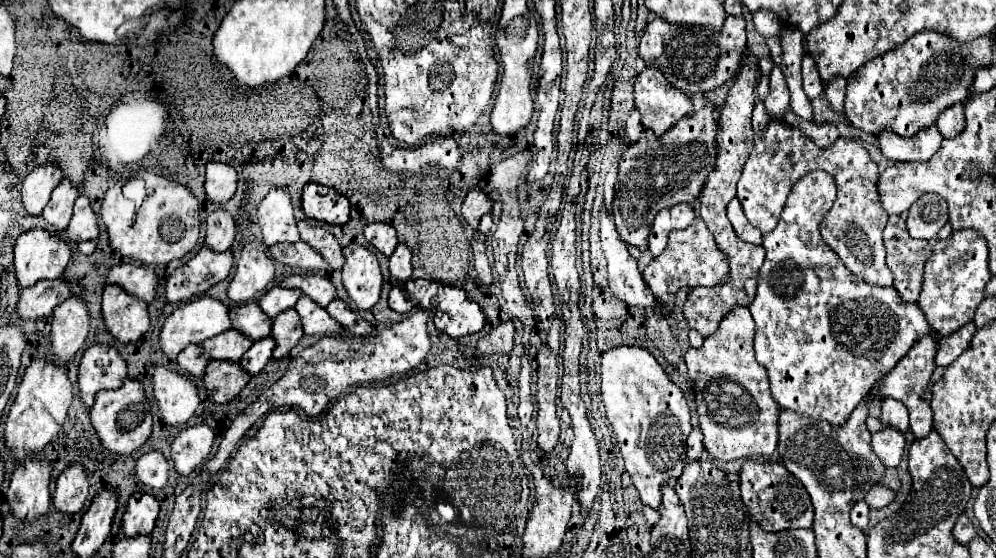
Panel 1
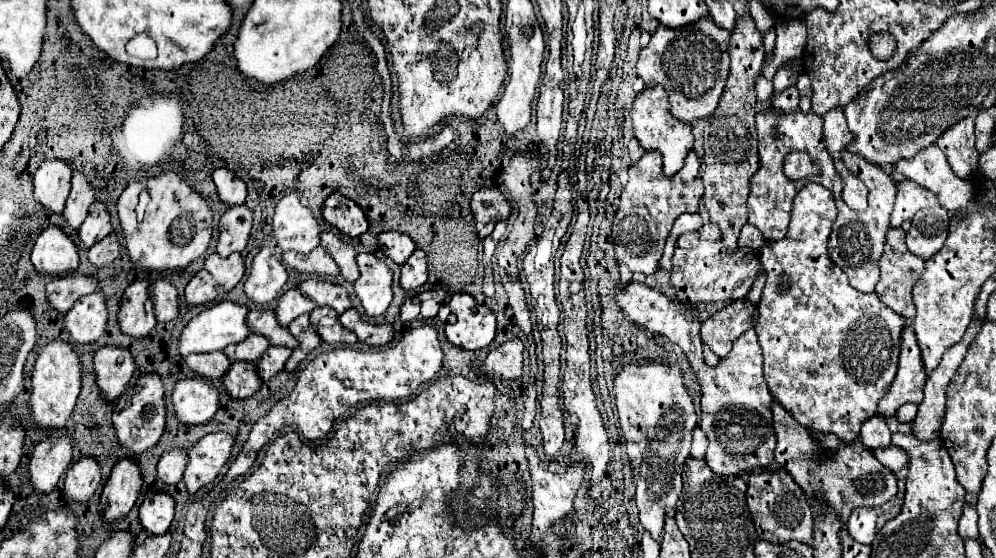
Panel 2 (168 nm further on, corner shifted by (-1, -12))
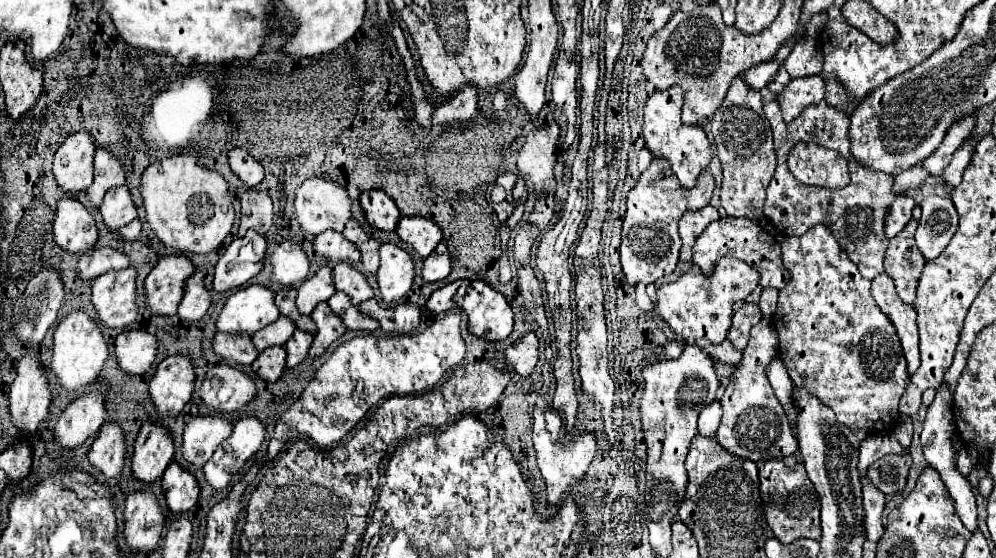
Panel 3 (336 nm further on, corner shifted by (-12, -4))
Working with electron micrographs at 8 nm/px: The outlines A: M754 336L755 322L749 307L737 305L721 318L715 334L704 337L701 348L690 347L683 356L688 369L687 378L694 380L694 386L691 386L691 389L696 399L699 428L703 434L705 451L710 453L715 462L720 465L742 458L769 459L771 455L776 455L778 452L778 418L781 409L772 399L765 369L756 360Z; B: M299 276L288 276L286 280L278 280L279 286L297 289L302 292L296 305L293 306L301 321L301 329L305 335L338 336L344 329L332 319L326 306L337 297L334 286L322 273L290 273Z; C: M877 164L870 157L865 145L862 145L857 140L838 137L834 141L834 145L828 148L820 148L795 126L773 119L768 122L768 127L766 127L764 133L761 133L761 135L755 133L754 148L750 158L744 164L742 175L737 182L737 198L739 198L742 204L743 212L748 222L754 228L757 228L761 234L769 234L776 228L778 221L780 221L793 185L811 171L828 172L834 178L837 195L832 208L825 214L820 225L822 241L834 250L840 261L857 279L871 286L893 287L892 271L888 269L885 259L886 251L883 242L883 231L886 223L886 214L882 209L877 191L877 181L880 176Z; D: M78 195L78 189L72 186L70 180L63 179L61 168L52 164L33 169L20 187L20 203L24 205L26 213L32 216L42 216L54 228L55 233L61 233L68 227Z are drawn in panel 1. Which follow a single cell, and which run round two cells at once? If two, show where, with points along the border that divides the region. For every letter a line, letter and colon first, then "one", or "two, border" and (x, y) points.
A: one
B: two, border (302, 294), (307, 295), (317, 305), (321, 305), (325, 309)
C: one
D: two, border (62, 178), (51, 191), (49, 200), (43, 208), (41, 215)

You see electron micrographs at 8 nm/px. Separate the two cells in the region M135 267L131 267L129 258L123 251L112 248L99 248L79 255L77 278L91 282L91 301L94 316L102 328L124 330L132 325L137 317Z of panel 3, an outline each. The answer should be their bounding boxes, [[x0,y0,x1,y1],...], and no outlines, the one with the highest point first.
[[77,248,131,282],[91,267,137,330]]

